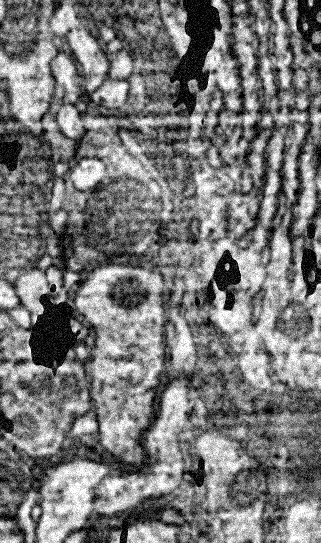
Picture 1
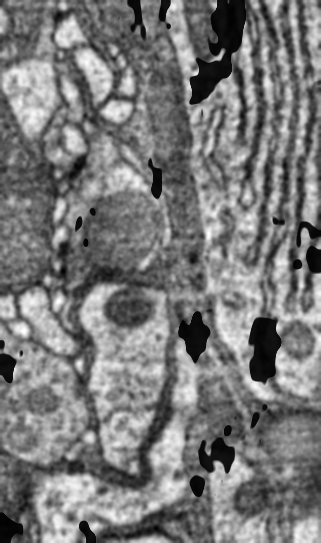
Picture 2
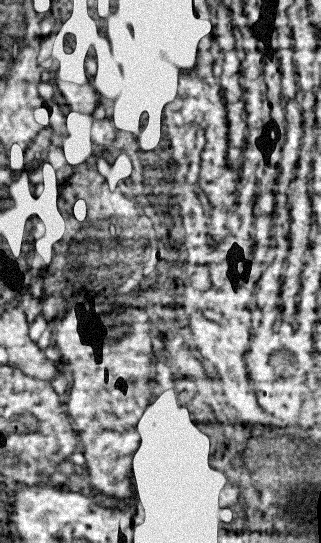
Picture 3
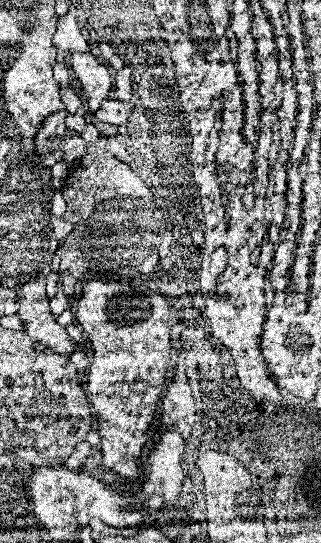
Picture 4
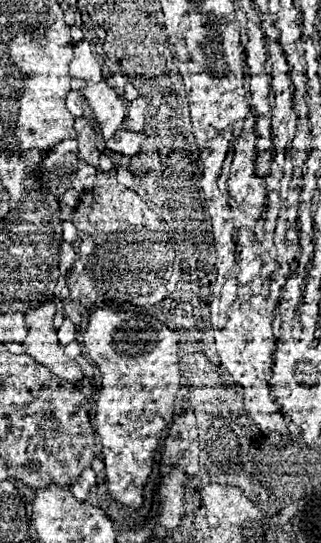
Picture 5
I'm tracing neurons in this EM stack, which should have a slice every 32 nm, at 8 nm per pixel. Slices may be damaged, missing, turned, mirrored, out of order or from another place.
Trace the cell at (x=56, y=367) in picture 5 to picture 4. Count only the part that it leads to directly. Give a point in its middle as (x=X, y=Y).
(x=33, y=306)

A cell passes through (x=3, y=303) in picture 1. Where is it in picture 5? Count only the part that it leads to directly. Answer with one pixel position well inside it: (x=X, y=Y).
(x=8, y=328)

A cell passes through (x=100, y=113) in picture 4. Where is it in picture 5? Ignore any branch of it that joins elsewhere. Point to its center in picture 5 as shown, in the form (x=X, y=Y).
(x=127, y=143)

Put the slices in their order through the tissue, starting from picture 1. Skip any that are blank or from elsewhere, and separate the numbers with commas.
1, 2, 3, 4, 5

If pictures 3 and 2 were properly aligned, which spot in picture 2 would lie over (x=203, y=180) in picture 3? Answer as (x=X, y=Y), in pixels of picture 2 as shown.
(x=218, y=155)

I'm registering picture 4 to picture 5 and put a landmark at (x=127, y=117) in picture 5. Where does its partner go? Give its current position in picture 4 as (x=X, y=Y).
(x=113, y=88)

